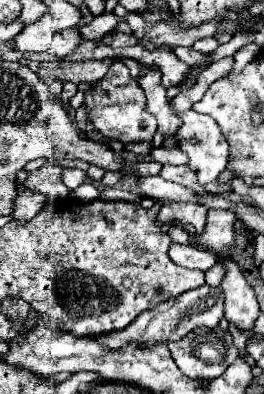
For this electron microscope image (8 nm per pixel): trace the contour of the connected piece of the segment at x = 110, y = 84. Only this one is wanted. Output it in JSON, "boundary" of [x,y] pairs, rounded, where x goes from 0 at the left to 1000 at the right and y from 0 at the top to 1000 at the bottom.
{"boundary":[[[428,157],[390,203],[360,213],[360,228],[322,239],[322,264],[337,269],[337,305],[352,310],[360,330],[405,350],[436,350],[466,365],[572,360],[595,335],[587,294],[549,279],[549,239],[534,218],[504,208],[473,162]]]}

